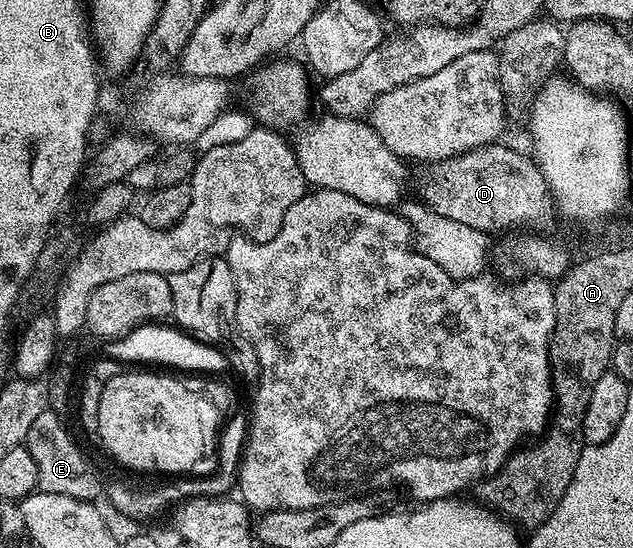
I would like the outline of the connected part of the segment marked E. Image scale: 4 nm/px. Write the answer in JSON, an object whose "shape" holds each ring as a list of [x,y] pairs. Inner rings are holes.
{"shape":[[[49,408],[34,420],[28,433],[26,443],[30,456],[34,456],[34,464],[38,464],[38,487],[45,494],[58,496],[74,496],[83,502],[92,502],[101,497],[102,481],[96,475],[94,467],[88,463],[88,458],[76,447],[74,439],[68,435],[64,422],[55,409]]]}

